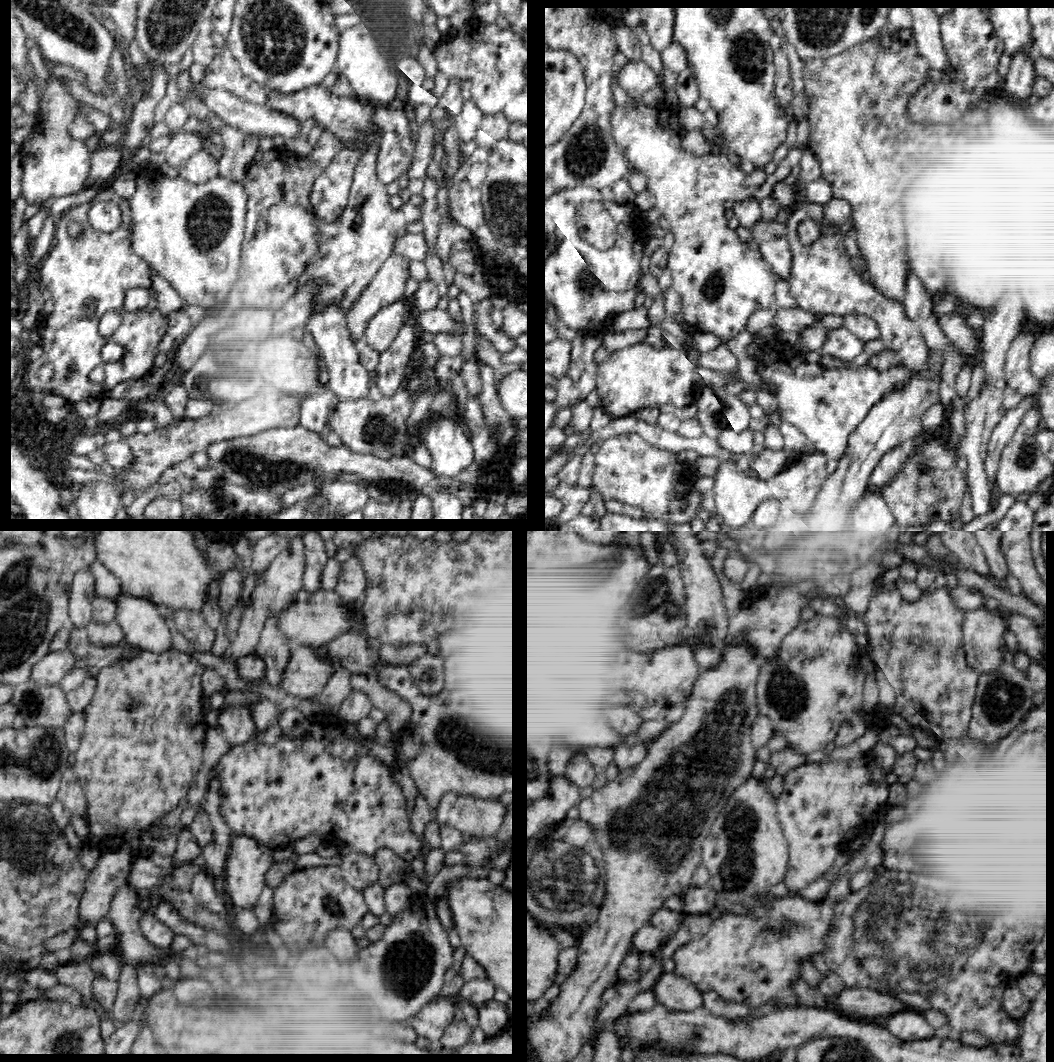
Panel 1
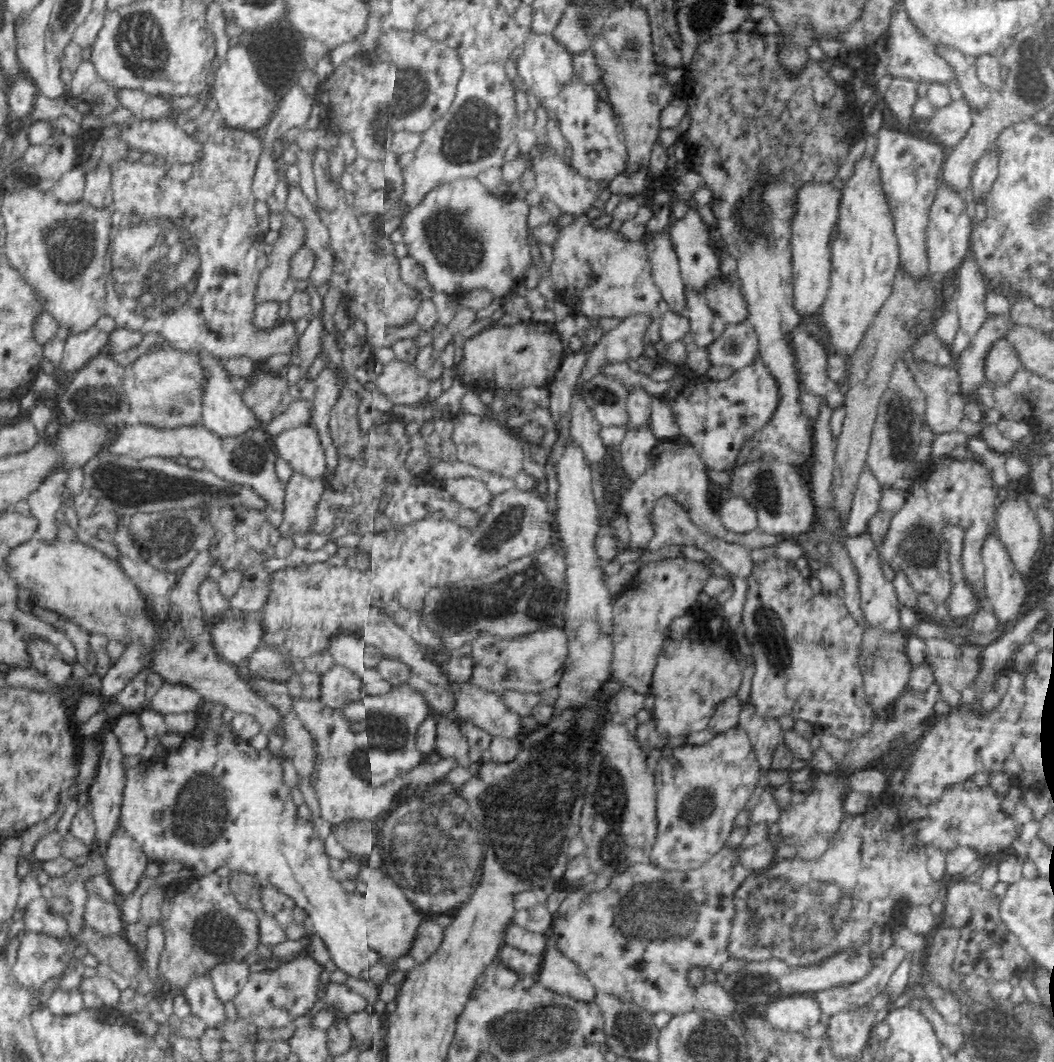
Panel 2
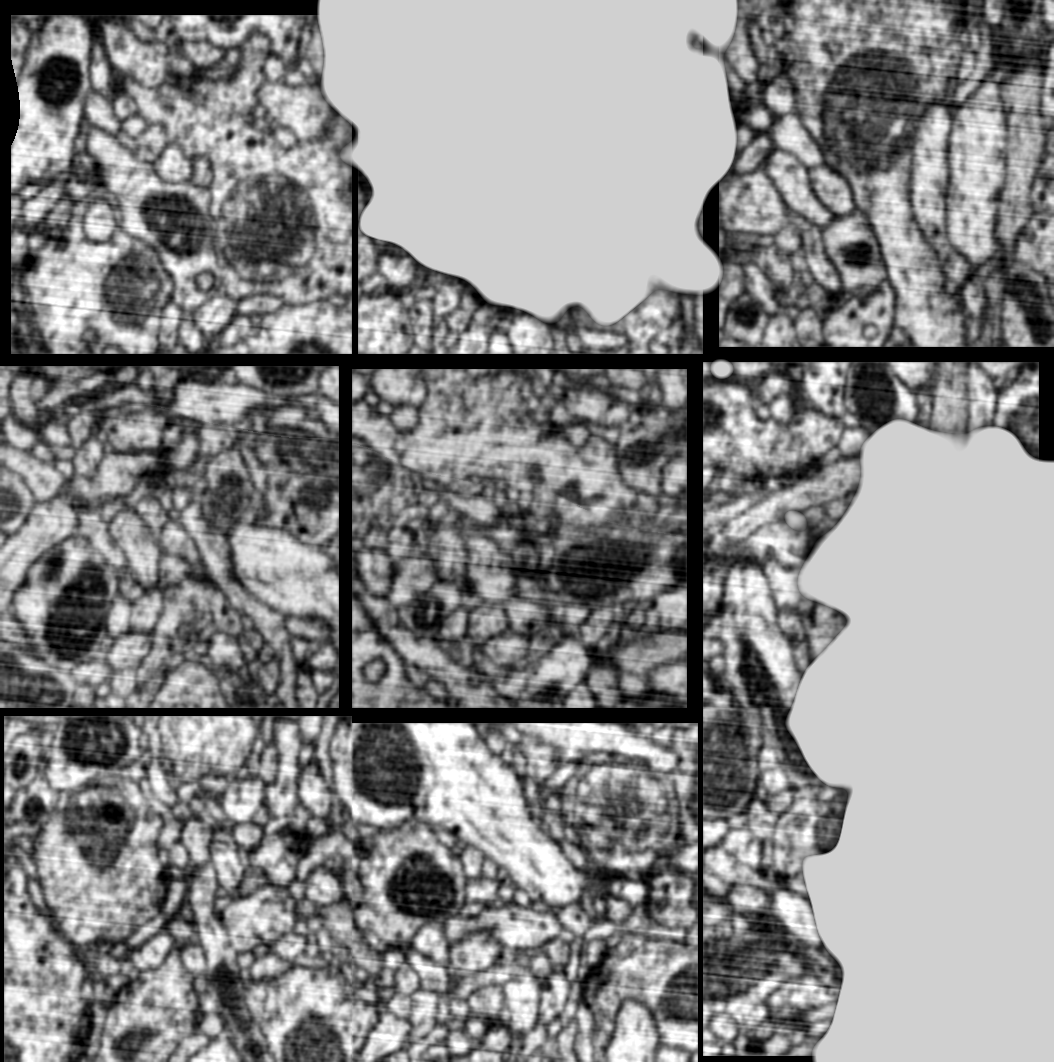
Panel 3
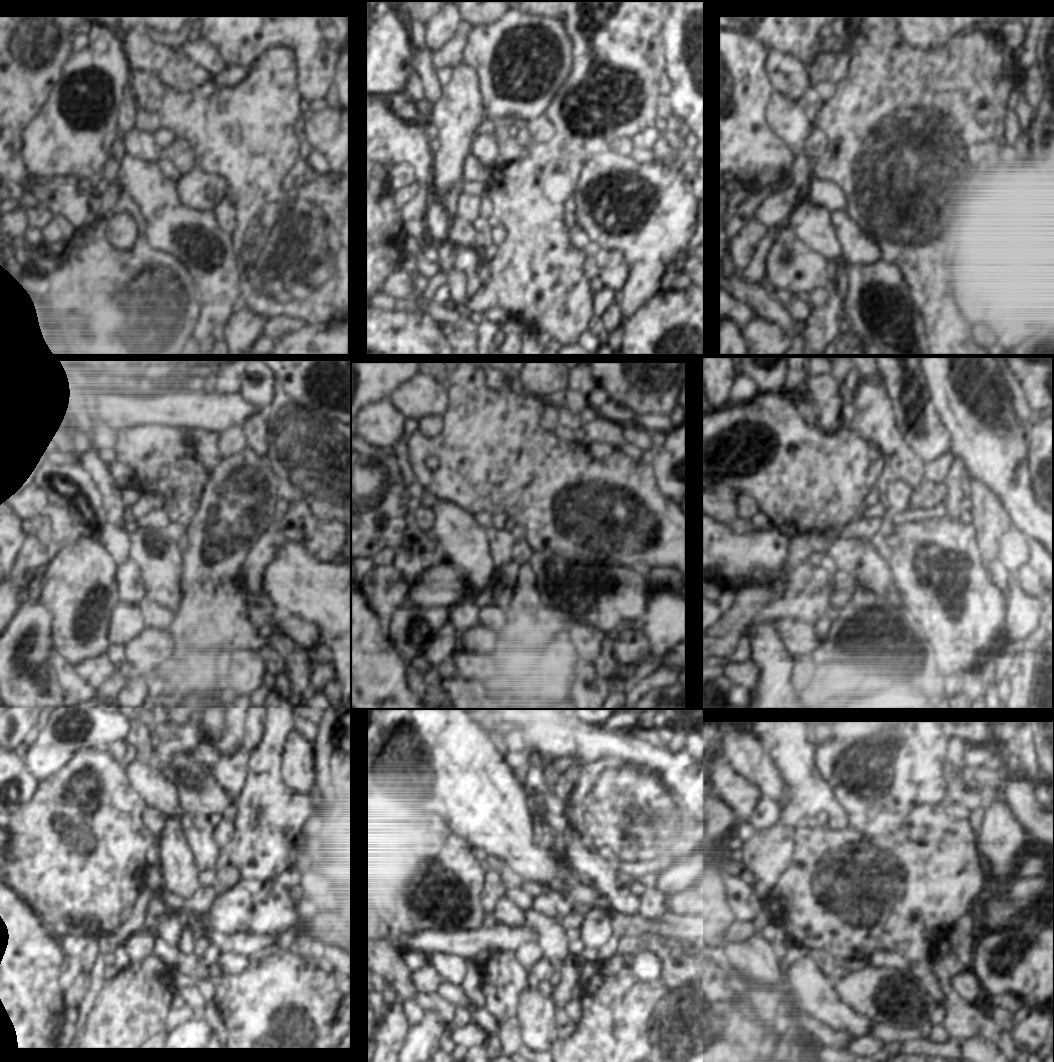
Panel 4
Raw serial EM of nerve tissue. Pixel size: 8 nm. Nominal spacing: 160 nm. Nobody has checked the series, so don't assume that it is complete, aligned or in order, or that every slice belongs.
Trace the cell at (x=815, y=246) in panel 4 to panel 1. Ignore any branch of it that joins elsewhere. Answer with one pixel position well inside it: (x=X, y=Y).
(x=841, y=345)

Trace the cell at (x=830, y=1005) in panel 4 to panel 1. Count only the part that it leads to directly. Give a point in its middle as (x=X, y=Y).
(x=676, y=993)

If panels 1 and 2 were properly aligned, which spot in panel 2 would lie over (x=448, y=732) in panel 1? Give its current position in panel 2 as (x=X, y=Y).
(x=335, y=749)

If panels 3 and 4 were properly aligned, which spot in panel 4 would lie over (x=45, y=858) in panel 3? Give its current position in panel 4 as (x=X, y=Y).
(x=32, y=839)

